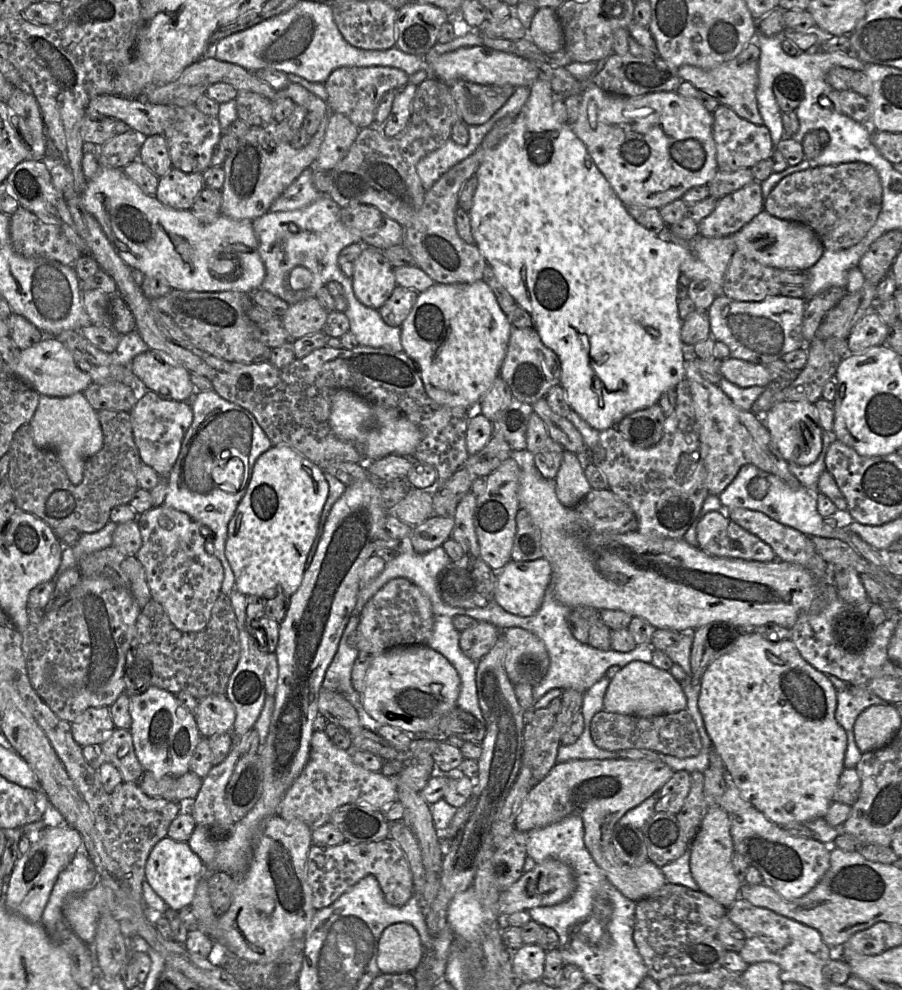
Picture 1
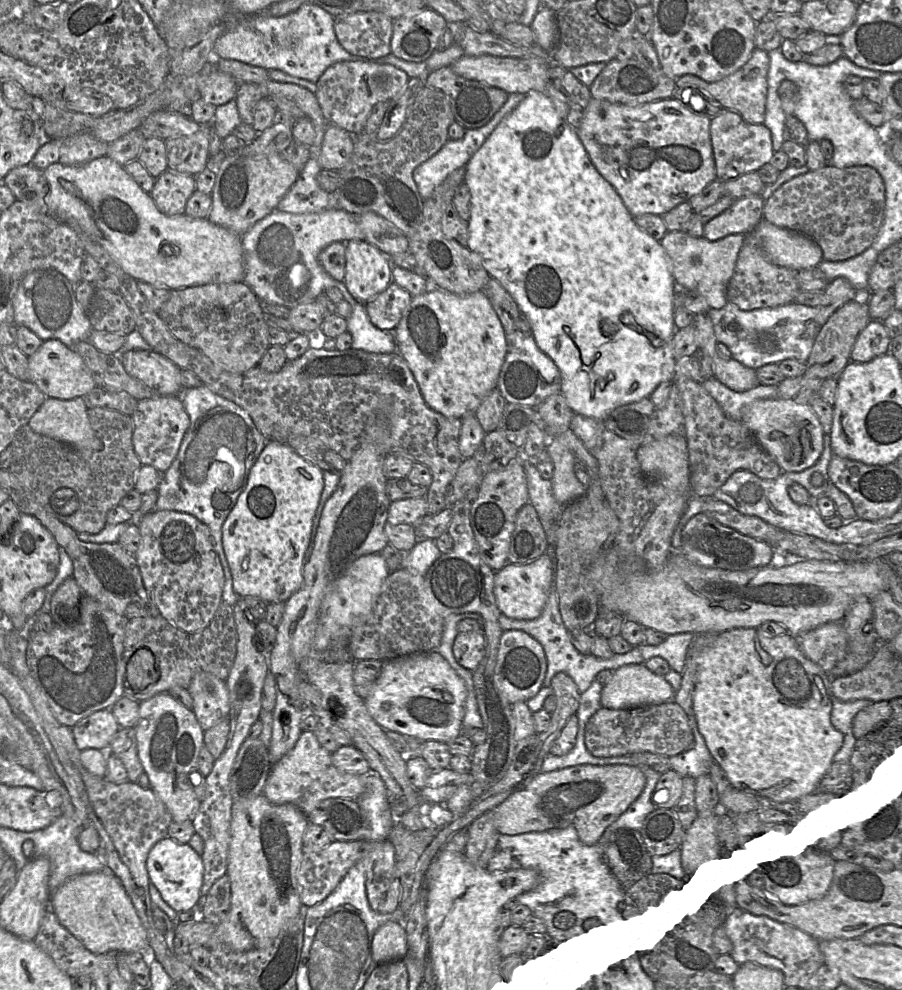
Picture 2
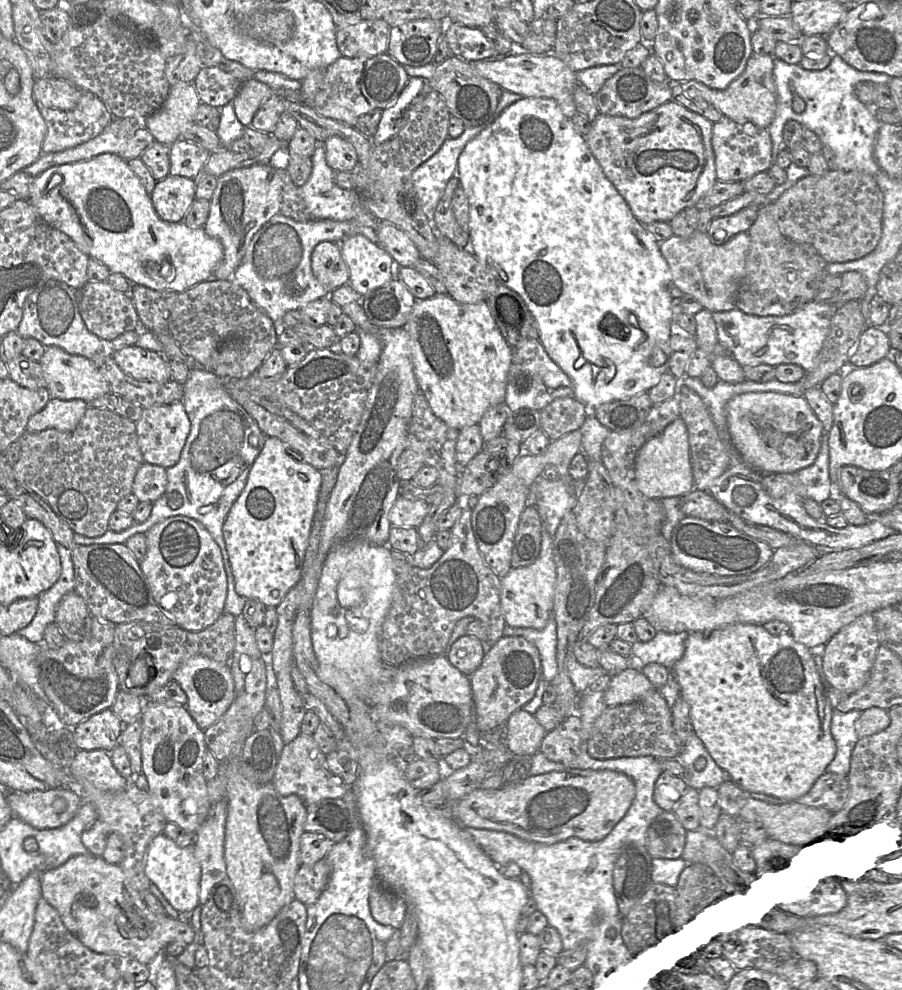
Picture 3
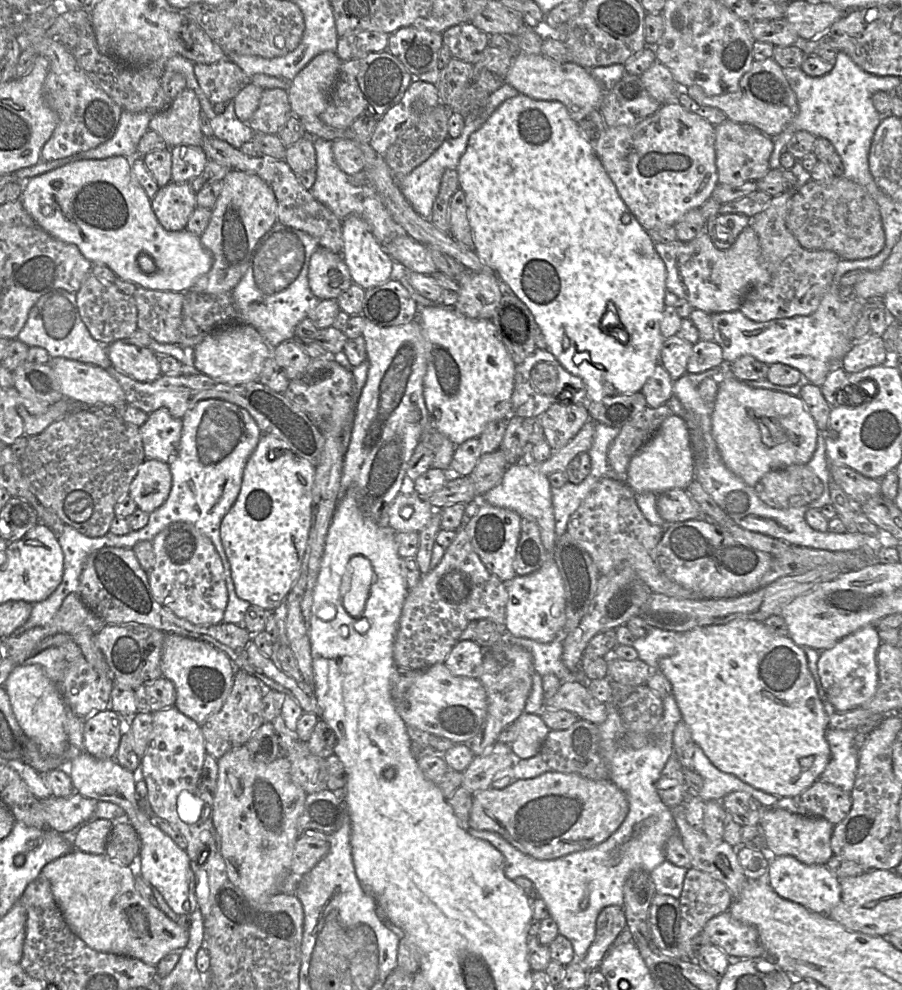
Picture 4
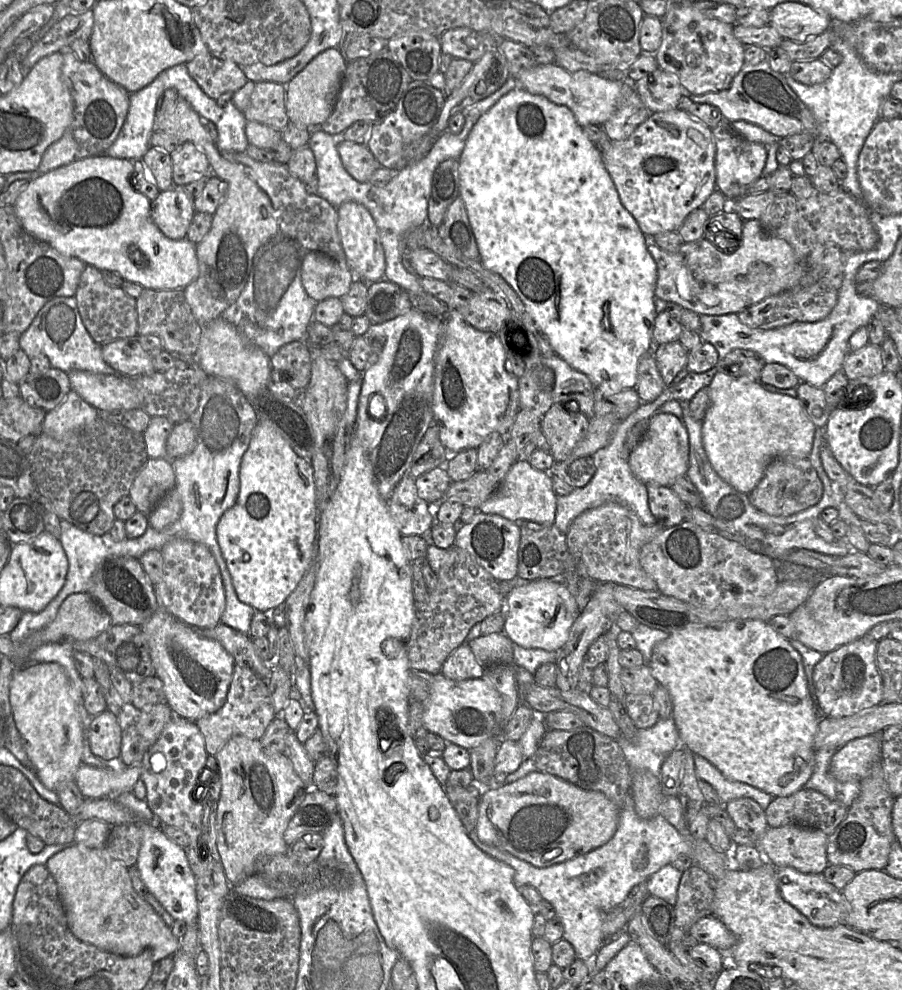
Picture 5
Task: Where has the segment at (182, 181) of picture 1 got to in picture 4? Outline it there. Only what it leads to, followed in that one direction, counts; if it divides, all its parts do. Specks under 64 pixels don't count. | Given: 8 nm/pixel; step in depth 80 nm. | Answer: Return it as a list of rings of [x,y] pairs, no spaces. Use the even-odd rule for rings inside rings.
[[[171,181],[151,200],[152,210],[159,223],[167,231],[186,229],[188,220],[197,206],[196,193],[189,182],[175,183]]]

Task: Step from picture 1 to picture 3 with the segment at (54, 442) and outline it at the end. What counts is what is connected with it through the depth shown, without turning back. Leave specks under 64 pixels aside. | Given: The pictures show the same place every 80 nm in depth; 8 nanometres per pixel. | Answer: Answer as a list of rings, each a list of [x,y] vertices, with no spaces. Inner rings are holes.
[[[51,398],[47,405],[30,417],[26,430],[39,432],[49,428],[73,431],[78,426],[88,407],[82,399],[61,400]]]

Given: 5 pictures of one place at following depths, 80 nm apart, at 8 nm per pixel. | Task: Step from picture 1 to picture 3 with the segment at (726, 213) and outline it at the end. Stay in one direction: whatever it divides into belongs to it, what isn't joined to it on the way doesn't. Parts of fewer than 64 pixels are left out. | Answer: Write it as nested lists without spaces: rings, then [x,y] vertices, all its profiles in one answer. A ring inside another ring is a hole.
[[[748,206],[734,214],[713,218],[706,233],[713,244],[724,244],[734,235],[748,232],[757,217],[758,210],[757,206]]]

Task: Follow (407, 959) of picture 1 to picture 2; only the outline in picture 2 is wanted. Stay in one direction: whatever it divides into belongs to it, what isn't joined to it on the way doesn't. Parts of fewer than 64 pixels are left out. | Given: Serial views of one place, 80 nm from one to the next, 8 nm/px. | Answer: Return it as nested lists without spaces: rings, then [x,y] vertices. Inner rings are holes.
[[[400,925],[384,926],[373,940],[373,959],[376,965],[404,962],[408,956],[408,934]]]

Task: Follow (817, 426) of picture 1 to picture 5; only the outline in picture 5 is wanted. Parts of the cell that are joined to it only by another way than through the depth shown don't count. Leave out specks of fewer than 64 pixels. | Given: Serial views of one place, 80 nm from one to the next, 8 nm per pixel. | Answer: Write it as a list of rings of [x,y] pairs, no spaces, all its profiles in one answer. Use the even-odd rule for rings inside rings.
[[[720,371],[709,385],[709,399],[710,404],[702,421],[703,447],[715,472],[737,491],[748,495],[763,477],[767,466],[778,457],[808,458],[816,426],[797,397],[771,393],[759,380],[733,377],[725,371]]]

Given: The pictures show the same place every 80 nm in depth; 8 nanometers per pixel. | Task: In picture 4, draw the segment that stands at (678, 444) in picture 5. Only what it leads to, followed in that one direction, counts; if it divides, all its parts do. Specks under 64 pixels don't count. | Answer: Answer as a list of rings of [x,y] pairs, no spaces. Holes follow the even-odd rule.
[[[677,415],[667,417],[655,434],[632,457],[626,484],[634,494],[659,494],[670,489],[686,490],[694,479],[694,453],[686,421]]]

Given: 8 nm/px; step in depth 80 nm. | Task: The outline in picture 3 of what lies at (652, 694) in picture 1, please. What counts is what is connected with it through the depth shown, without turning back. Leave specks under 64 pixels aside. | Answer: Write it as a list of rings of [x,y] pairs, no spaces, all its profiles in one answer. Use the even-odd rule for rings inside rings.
[[[626,669],[614,676],[605,692],[609,707],[628,704],[655,689],[642,669]]]

